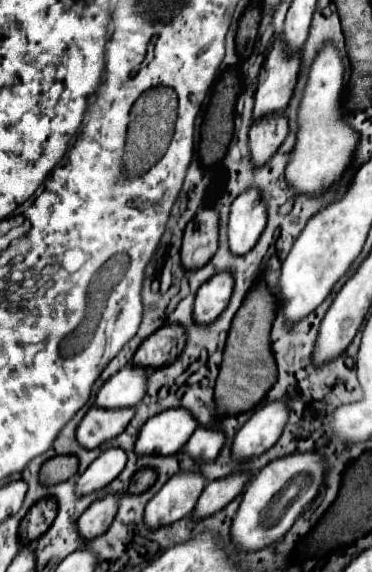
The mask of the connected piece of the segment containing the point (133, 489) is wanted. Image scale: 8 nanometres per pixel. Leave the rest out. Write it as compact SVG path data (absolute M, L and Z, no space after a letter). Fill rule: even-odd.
M152 469L136 471L134 477L132 477L128 493L142 493L142 491L146 491L154 483L154 479L156 479L156 471L152 471Z

